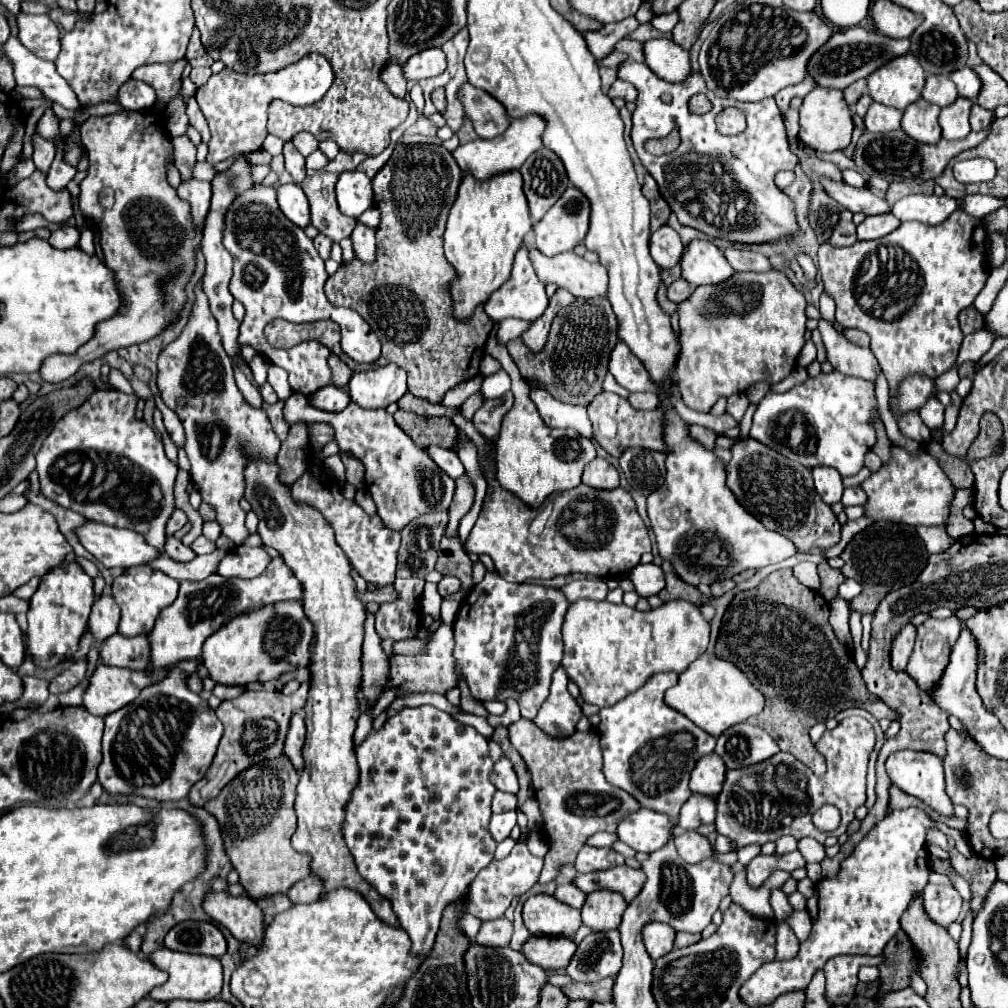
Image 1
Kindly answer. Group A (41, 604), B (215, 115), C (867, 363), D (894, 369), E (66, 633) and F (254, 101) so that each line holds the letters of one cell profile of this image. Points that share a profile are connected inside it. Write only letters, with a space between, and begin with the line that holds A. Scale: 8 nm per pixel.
A E
B F
C
D

